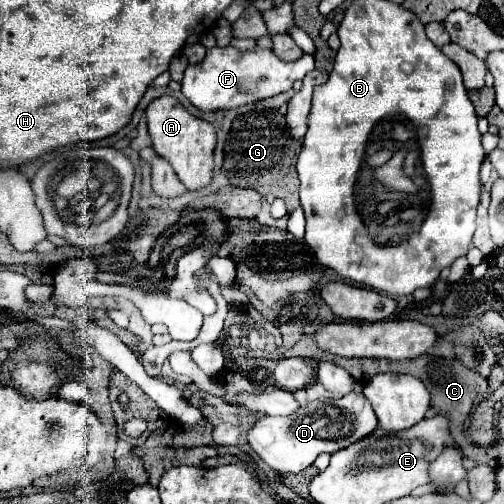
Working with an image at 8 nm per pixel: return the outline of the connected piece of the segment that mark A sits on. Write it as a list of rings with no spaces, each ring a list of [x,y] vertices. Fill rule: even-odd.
[[[159,97],[149,103],[147,111],[147,127],[153,141],[153,149],[159,157],[171,163],[181,183],[189,191],[199,191],[207,187],[213,179],[213,149],[215,149],[215,127],[207,121],[193,117],[175,97]]]

